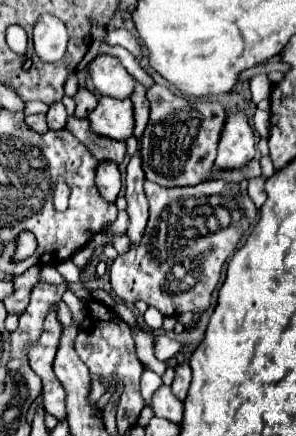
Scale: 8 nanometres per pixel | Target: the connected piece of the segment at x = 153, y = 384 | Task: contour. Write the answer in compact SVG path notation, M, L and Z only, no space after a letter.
M144 366L144 375L140 380L140 391L146 405L150 404L153 393L163 384L161 377L149 375L149 373L150 370Z

